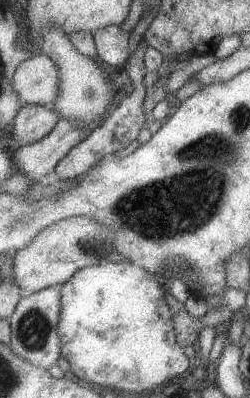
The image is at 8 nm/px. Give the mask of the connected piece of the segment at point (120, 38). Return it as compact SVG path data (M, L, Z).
M112 25L94 34L97 58L107 67L122 69L130 58L130 36L133 29Z

